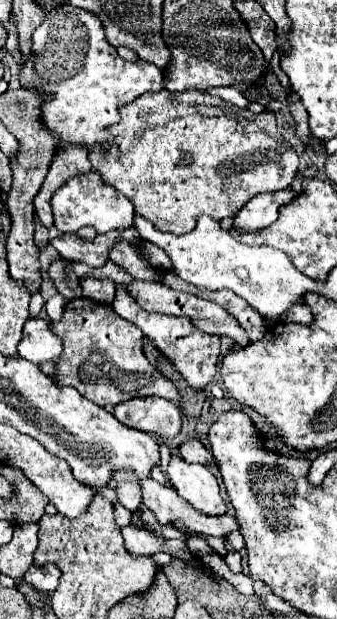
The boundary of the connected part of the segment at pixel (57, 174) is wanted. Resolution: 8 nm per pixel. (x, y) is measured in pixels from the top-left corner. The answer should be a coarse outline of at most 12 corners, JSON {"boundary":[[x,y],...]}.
{"boundary":[[66,147],[52,159],[34,199],[36,215],[52,227],[50,199],[70,177],[92,169],[88,151]]}

